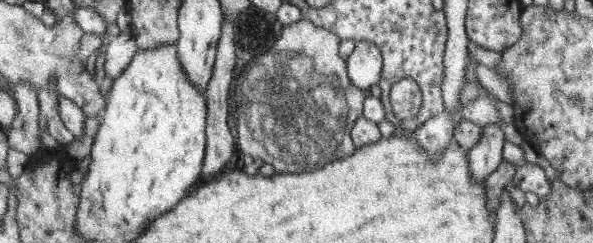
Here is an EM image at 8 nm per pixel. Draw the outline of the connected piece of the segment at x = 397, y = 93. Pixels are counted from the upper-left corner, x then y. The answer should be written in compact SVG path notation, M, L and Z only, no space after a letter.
M403 79L393 86L390 99L393 112L401 120L411 120L417 116L424 97L415 79Z

